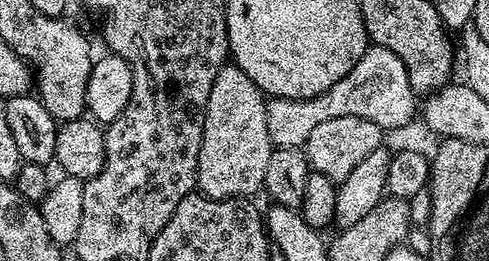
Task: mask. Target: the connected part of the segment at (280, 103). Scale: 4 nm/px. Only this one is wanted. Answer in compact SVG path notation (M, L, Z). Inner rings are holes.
M369 45L364 55L338 80L338 84L330 84L326 92L322 92L313 98L273 98L267 99L268 107L266 108L266 128L270 132L270 140L273 147L281 146L282 148L303 148L306 140L310 140L310 132L318 128L318 124L323 124L325 120L338 120L338 116L358 116L362 120L370 120L378 124L381 130L391 132L391 130L400 130L412 117L417 117L418 91L410 84L410 76L406 76L406 64L390 52L390 48Z

